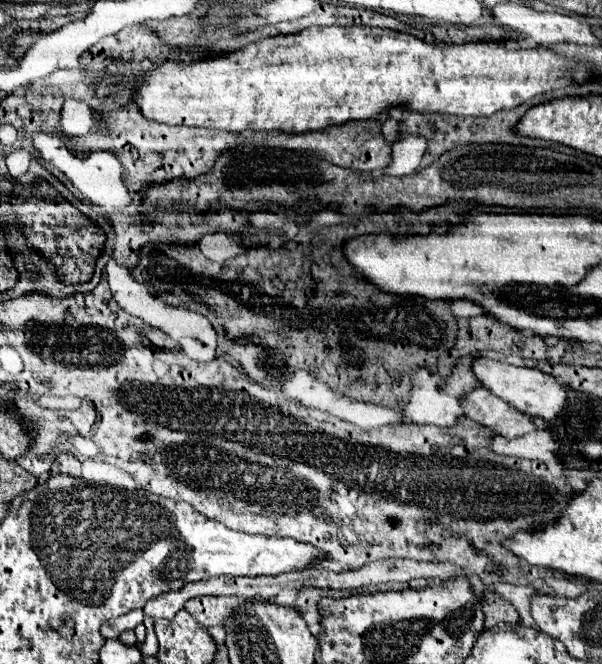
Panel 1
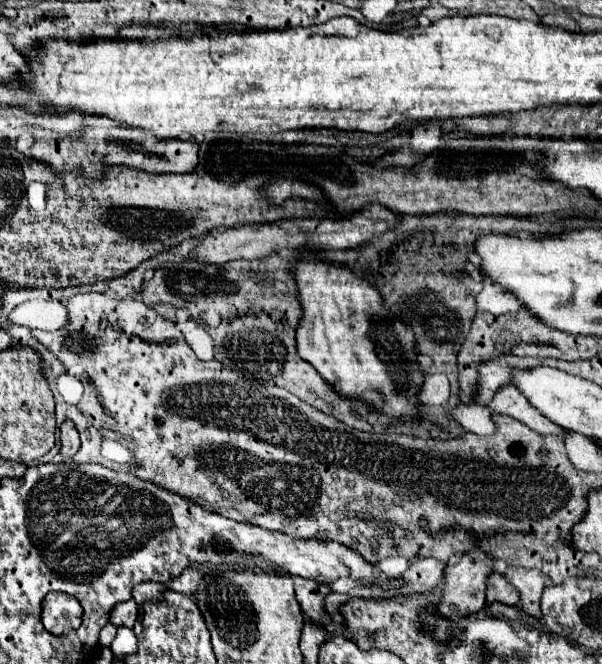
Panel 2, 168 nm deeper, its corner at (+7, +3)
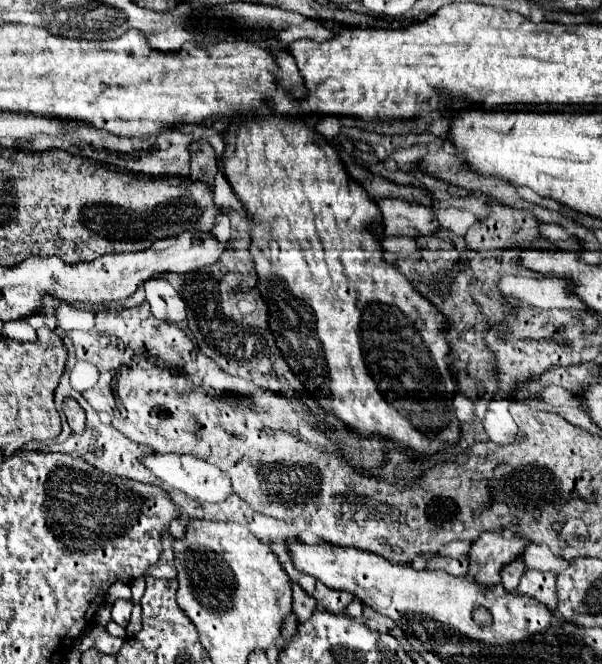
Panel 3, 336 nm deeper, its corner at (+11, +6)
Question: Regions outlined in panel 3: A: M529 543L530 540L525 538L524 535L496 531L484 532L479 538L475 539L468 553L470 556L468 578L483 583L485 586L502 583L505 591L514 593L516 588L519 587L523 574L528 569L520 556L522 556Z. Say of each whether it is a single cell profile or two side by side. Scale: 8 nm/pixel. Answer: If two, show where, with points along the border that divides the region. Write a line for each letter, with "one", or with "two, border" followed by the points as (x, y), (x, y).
A: two, border (519, 557), (508, 563), (499, 572), (502, 582)

